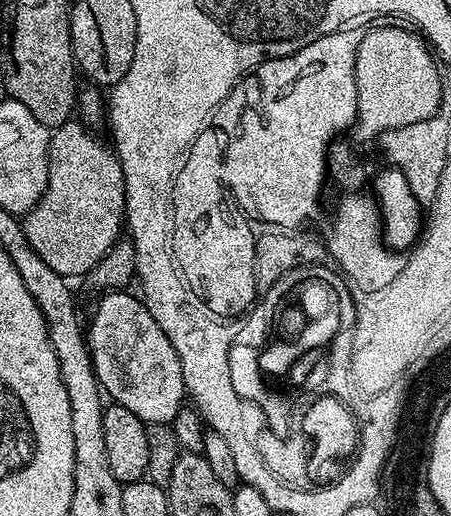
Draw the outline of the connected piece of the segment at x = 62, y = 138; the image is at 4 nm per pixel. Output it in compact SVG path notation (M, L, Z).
M71 119L58 126L50 134L50 166L48 167L48 187L36 203L36 207L25 214L21 222L24 235L33 251L62 277L75 279L85 278L108 255L112 246L124 233L126 216L126 188L124 171L117 153L109 144L106 145L97 137L97 132L83 125L81 120Z

